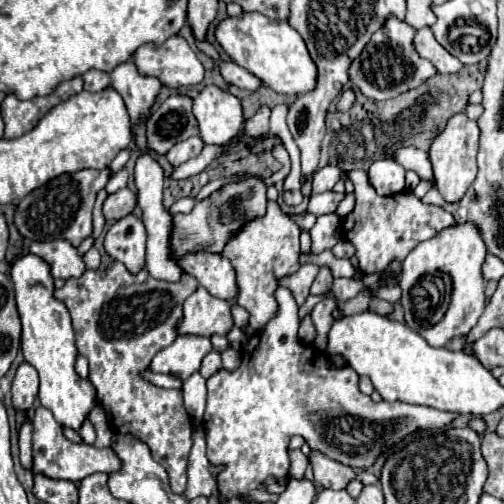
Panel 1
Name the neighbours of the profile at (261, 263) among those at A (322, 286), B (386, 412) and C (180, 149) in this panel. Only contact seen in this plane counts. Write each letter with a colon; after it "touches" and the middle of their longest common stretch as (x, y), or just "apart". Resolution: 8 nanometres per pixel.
A: apart
B: touches (273, 315)
C: apart

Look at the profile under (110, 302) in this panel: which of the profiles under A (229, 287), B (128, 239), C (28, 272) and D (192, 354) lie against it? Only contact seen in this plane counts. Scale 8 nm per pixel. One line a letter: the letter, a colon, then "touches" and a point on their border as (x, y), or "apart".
A: touches (191, 275)
B: touches (128, 268)
C: touches (70, 319)
D: touches (161, 349)

